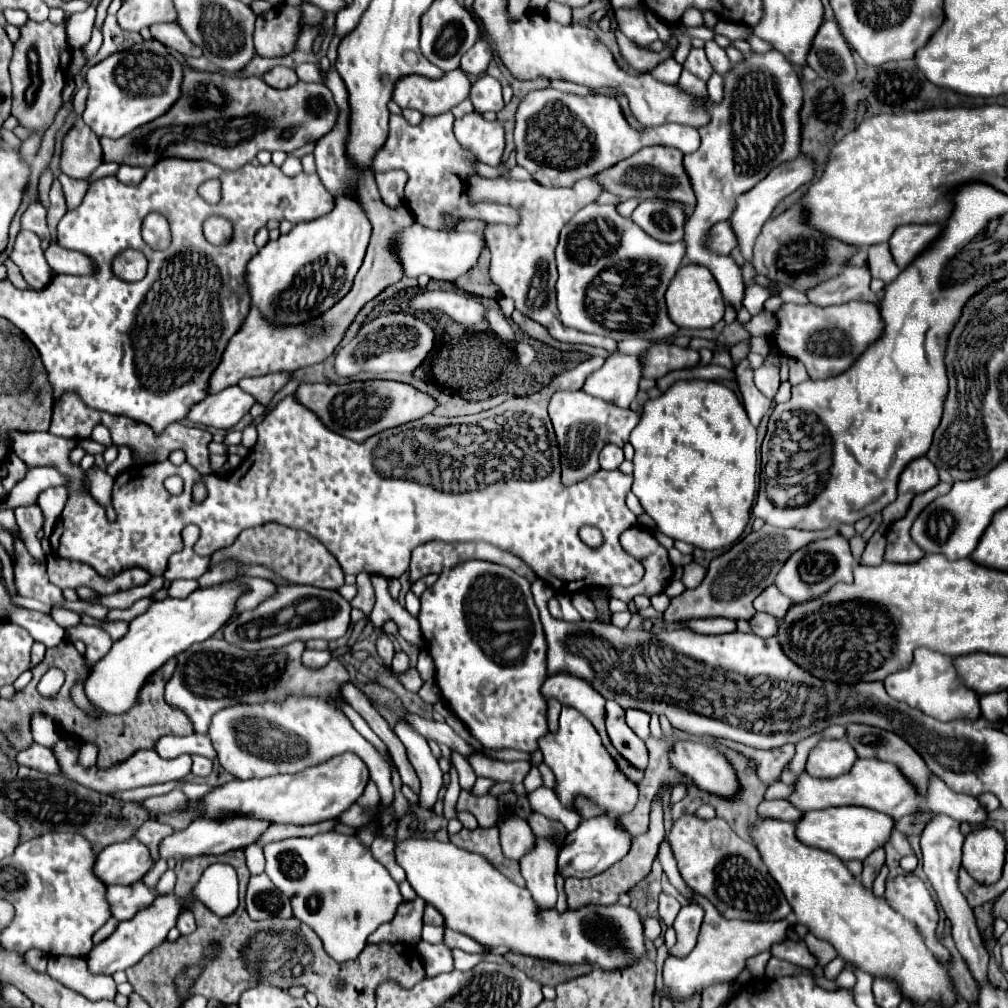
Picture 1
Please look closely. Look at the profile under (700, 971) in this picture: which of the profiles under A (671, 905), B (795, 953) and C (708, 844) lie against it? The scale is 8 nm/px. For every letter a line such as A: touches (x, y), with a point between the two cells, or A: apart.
A: apart
B: touches (777, 943)
C: touches (737, 919)

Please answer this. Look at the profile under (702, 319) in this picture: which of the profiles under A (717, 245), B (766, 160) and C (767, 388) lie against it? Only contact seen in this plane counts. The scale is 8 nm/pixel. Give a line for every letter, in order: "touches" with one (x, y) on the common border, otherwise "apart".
A: apart
B: touches (712, 275)
C: apart

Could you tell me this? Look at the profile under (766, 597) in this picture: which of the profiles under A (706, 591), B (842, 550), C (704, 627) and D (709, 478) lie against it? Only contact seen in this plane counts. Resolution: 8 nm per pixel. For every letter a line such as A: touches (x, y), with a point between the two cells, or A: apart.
A: touches (757, 596)
B: touches (783, 594)
C: apart
D: apart

